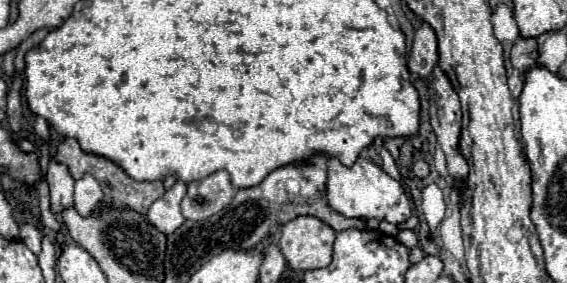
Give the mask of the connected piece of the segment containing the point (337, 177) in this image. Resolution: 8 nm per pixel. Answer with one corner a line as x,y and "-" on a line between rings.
335,156
329,158
327,202
335,212
347,218
363,218
363,220
377,218
377,220
387,220
391,224
399,224
411,216
409,198
403,186
397,180
393,180
389,174
385,174
377,164
373,164
363,156
359,156
353,166
341,164

